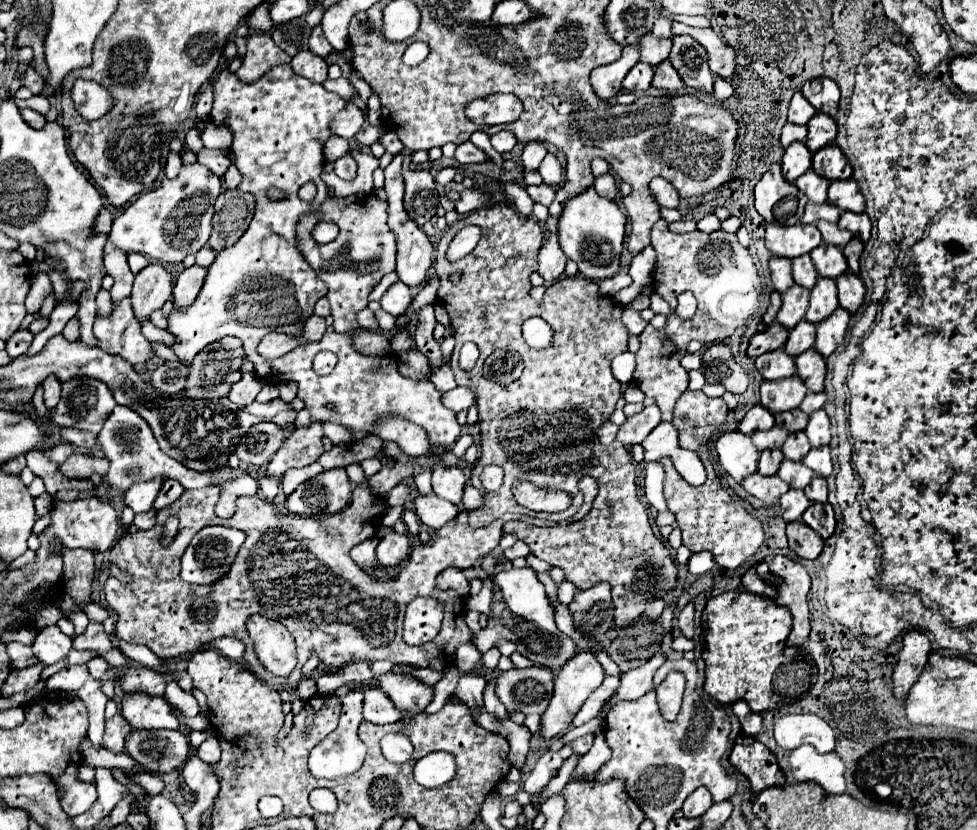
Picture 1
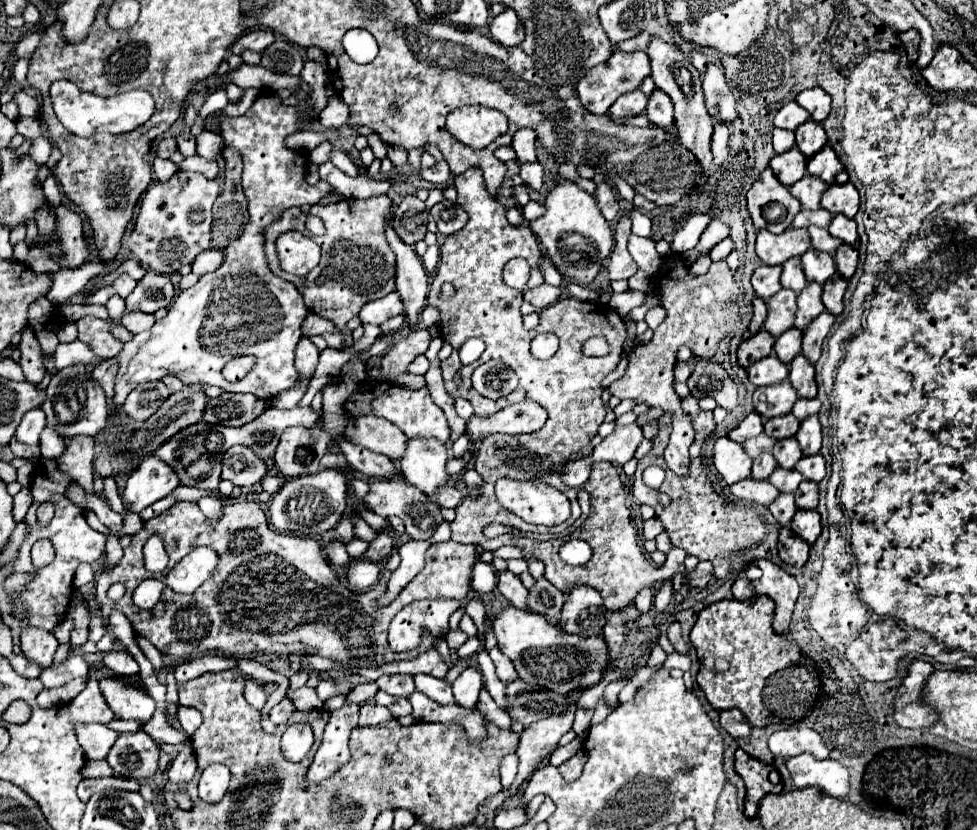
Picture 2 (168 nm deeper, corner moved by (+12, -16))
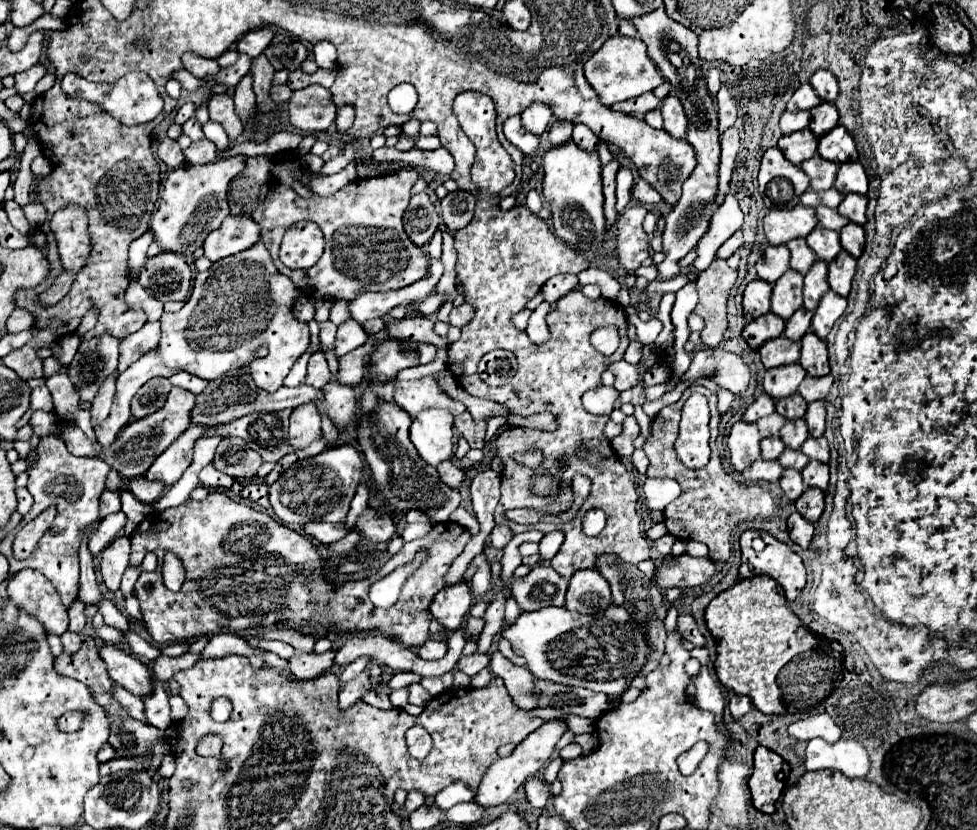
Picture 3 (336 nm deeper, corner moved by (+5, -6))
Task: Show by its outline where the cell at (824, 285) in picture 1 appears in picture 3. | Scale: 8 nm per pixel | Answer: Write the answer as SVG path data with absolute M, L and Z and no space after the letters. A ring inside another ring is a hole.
M815 260L811 270L805 274L805 288L803 288L803 298L805 298L805 308L815 310L821 296L829 292L829 282L827 282L827 262Z

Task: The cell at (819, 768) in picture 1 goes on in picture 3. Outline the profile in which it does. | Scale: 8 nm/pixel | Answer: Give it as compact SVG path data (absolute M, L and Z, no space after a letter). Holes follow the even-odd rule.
M813 738L807 742L805 748L805 768L833 768L845 774L847 778L865 778L865 774L869 772L869 756L865 748L855 740L841 738L839 742L829 744L821 738Z

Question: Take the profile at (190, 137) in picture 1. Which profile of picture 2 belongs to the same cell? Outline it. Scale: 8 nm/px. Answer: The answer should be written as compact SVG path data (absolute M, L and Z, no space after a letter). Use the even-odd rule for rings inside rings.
M190 132L180 134L180 136L176 138L176 142L178 142L178 150L180 150L184 156L196 154L196 140L194 140L194 136L192 136Z

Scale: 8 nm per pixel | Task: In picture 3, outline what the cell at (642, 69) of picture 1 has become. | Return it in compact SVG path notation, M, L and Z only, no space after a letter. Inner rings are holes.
M645 92L637 98L629 98L627 102L617 102L611 108L617 112L623 112L623 114L631 114L631 116L645 116L649 110L655 110L659 104L661 104L661 100L653 92Z

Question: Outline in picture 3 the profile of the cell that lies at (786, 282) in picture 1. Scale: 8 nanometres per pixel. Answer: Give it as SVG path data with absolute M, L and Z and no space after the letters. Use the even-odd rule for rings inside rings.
M769 246L765 254L759 258L755 266L761 280L773 284L779 276L783 276L789 270L789 250L787 246Z

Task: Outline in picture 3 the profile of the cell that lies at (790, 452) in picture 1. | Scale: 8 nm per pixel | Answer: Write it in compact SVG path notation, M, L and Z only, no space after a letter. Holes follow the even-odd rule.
M799 418L795 422L787 422L781 430L781 440L791 450L799 450L807 438L809 438L809 434L807 434L807 424L803 418Z

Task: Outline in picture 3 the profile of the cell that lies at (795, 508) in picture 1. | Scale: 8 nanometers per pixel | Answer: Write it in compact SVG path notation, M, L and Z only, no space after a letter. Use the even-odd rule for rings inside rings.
M785 470L779 484L781 484L785 496L789 498L789 502L795 502L805 490L805 484L801 480L801 472L797 472L797 470Z

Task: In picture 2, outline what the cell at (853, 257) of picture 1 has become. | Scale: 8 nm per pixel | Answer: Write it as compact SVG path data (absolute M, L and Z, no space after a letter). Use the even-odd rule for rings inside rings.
M842 244L842 246L836 250L834 258L836 258L838 272L848 280L848 278L854 274L854 270L856 270L856 264L858 264L858 250L856 250L854 246L850 246L850 244Z

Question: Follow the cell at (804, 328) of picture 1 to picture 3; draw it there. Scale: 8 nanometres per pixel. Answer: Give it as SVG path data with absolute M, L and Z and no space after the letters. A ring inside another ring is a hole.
M799 308L799 310L789 318L789 322L785 324L783 336L787 336L787 338L793 340L793 342L799 342L799 340L811 330L811 318L813 318L813 312L809 312L809 310L805 310L805 308Z

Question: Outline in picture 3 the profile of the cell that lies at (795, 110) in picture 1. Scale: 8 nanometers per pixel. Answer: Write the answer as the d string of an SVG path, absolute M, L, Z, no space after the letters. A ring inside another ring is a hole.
M803 84L793 96L791 100L787 102L787 110L789 112L797 112L797 110L811 110L815 106L819 106L821 100L819 96L815 94L815 90L809 86L809 84Z

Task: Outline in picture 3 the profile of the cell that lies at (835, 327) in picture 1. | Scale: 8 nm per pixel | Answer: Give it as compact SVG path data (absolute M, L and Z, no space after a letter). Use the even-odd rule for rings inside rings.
M829 290L821 298L821 302L819 302L819 306L817 306L815 314L813 314L813 326L811 326L813 332L821 340L825 340L827 334L831 332L835 320L845 312L845 308L847 308L847 300L843 296L839 296L839 294L835 294L833 290Z

